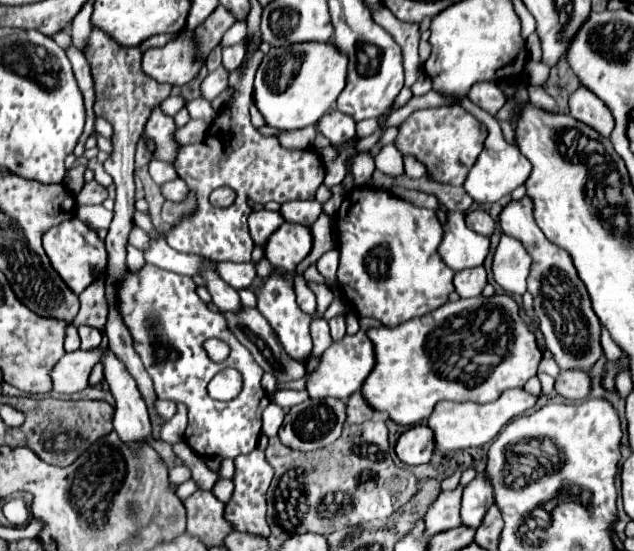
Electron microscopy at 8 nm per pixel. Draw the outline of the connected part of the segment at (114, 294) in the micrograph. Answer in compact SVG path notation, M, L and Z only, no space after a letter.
M92 29L90 33L90 45L86 49L86 59L92 67L92 77L94 77L94 87L96 87L96 105L94 111L98 117L104 117L106 121L112 123L114 127L114 153L106 159L104 163L104 171L114 179L116 185L116 201L114 201L114 219L112 225L108 229L108 237L106 237L106 251L108 251L108 279L106 279L106 299L108 299L108 321L106 321L106 335L108 335L108 347L110 351L126 365L126 369L130 371L130 375L136 379L136 385L150 409L150 419L152 419L152 433L156 439L160 433L160 425L164 423L164 419L160 419L152 407L156 395L152 389L152 381L138 357L138 353L134 351L132 345L132 333L128 331L128 327L122 321L122 315L118 313L118 283L126 277L128 267L126 267L126 245L128 245L128 235L134 227L134 155L136 155L136 145L144 135L144 127L148 117L152 115L152 109L156 105L160 105L166 97L170 97L170 85L168 83L158 83L152 77L148 77L142 67L140 67L140 59L142 59L142 51L140 47L130 47L130 49L122 49L120 45L116 45L114 41L110 41L110 37L106 37L102 31Z

